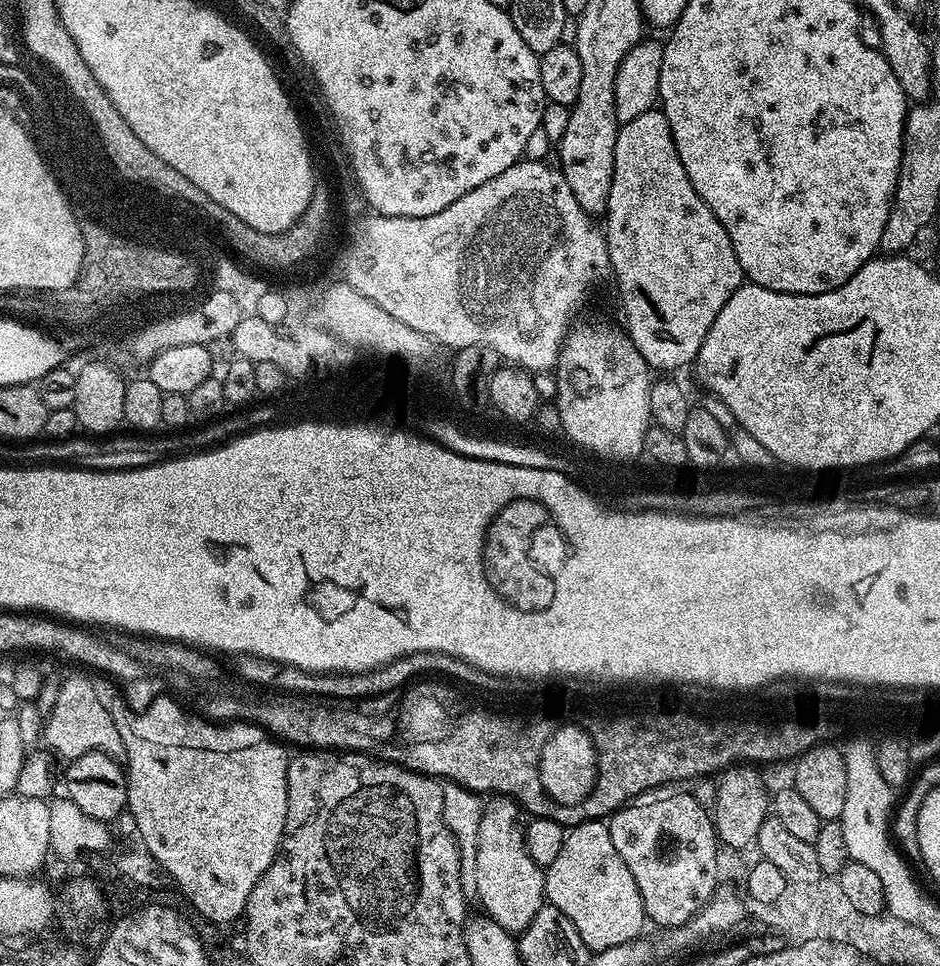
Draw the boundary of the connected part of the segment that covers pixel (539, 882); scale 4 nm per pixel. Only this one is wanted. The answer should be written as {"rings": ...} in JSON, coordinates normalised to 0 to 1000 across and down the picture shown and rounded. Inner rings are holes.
{"rings":[[[528,824],[514,833],[507,865],[507,895],[505,908],[507,923],[505,931],[511,934],[514,947],[530,954],[538,964],[552,967],[564,959],[568,946],[579,939],[580,900],[564,888],[557,874],[557,857],[552,853],[554,837],[548,828]],[[520,828],[523,828],[520,830]]]}

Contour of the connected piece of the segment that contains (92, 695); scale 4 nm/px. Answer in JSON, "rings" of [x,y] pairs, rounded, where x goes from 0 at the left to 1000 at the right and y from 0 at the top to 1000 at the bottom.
{"rings":[[[72,700],[68,706],[63,709],[60,717],[60,726],[57,727],[57,735],[50,744],[48,744],[46,755],[46,767],[61,784],[63,782],[68,789],[82,787],[84,783],[96,781],[97,778],[107,778],[114,783],[119,783],[123,787],[131,788],[133,786],[132,769],[130,768],[130,760],[126,760],[126,752],[119,742],[119,733],[111,730],[109,722],[102,717],[102,712],[89,700]]]}

